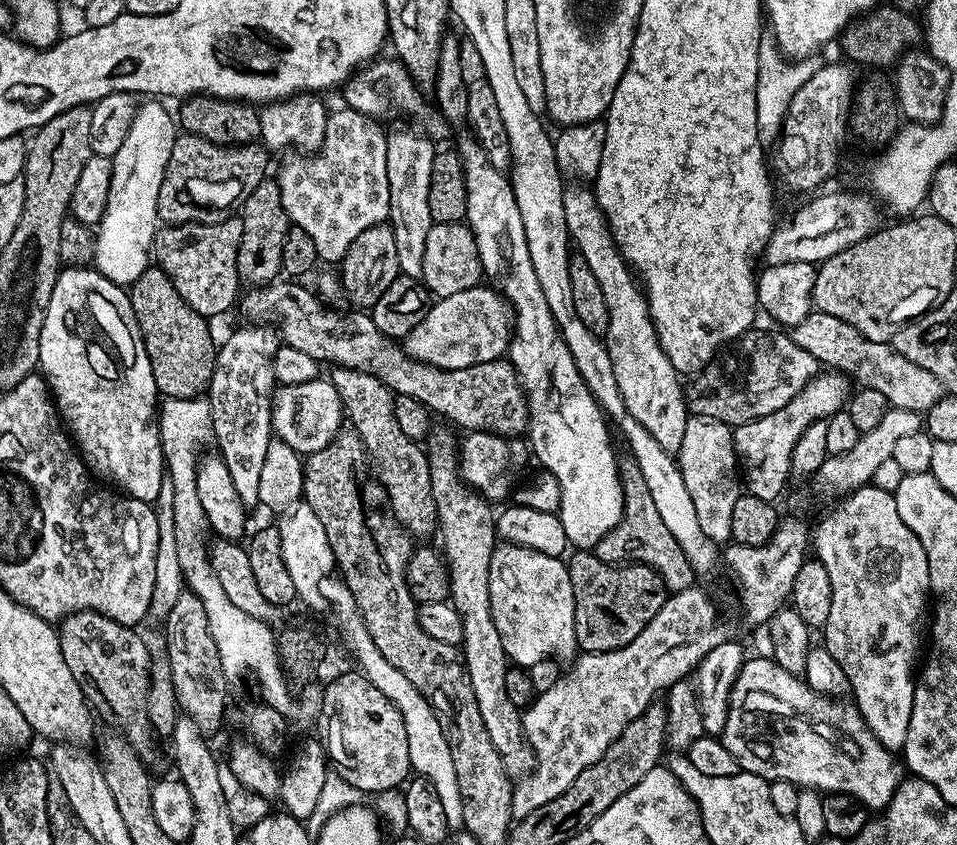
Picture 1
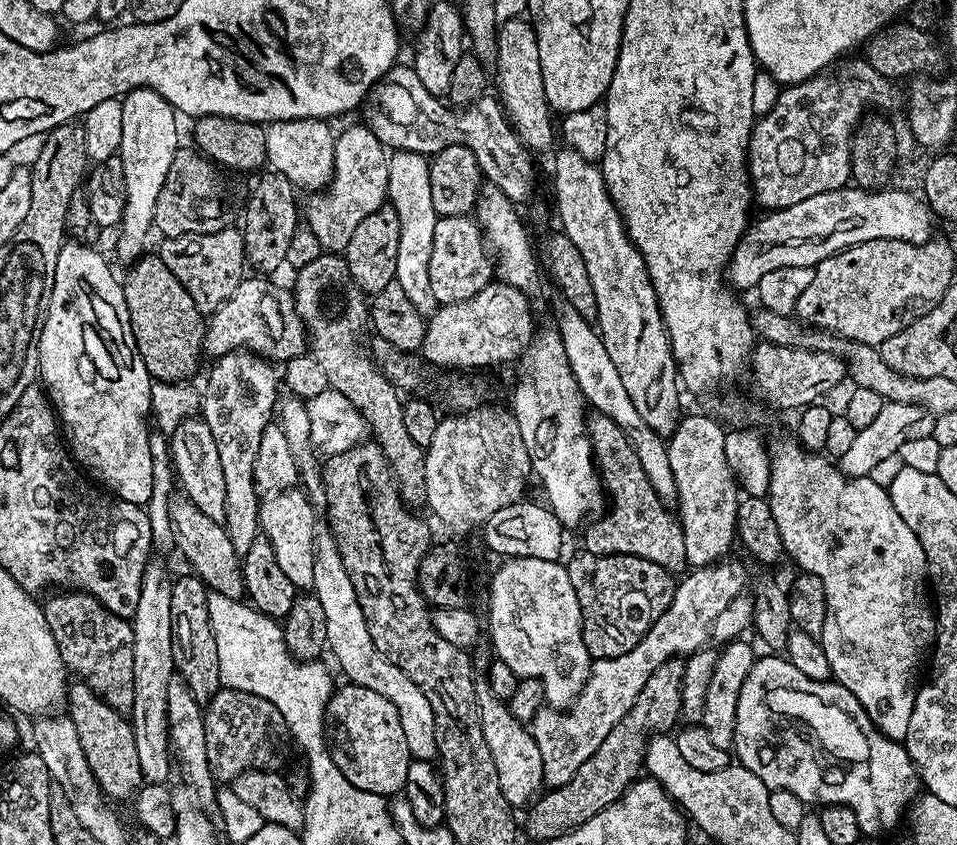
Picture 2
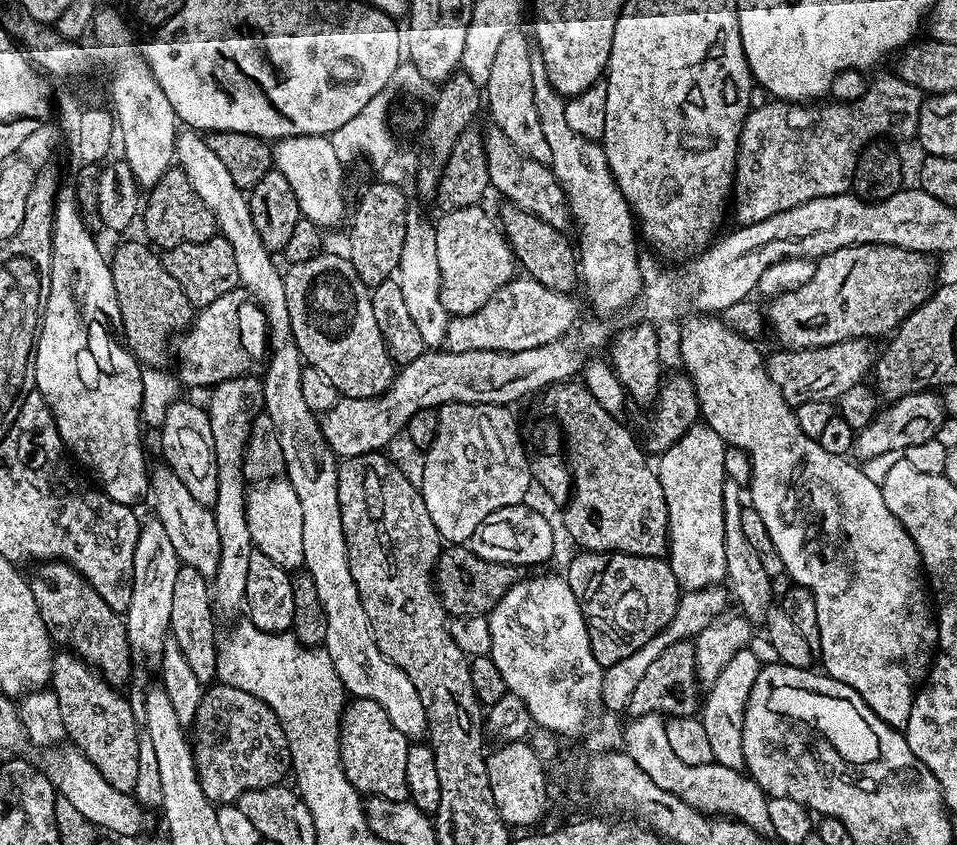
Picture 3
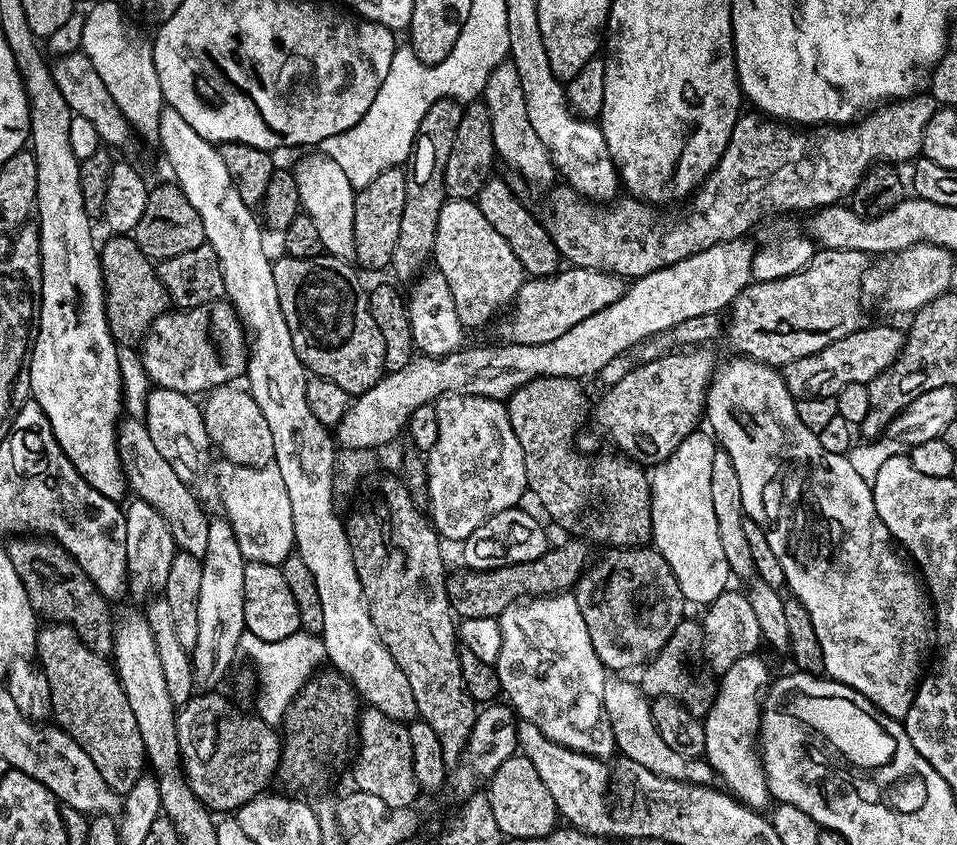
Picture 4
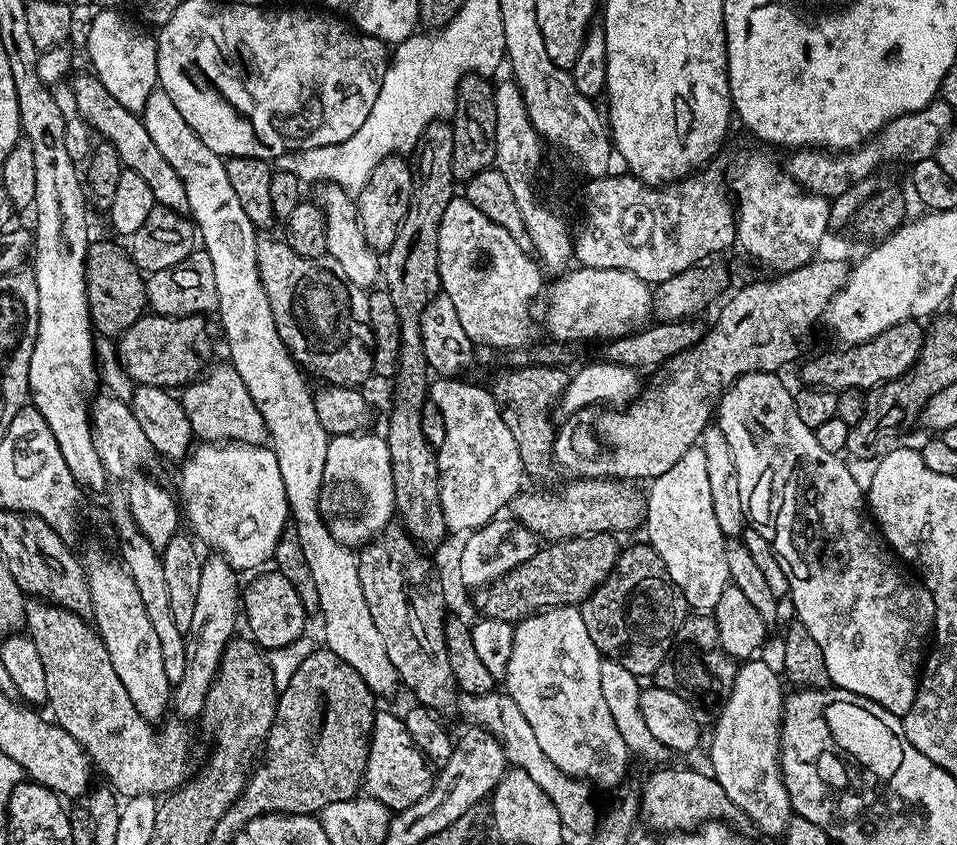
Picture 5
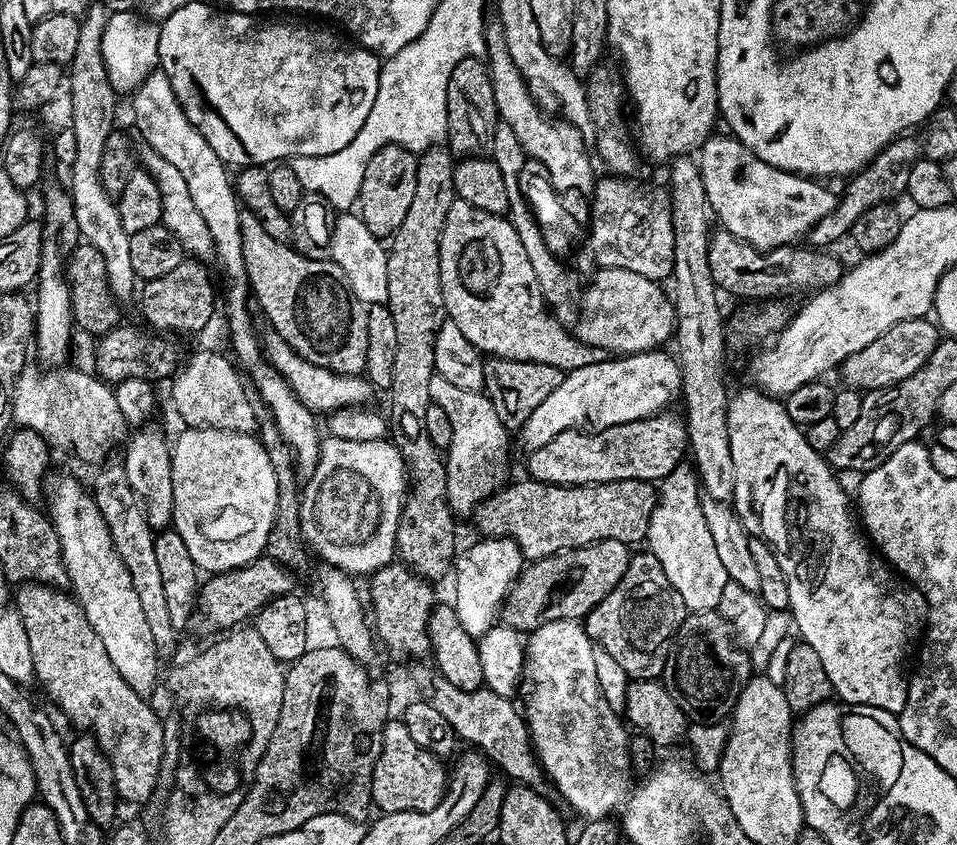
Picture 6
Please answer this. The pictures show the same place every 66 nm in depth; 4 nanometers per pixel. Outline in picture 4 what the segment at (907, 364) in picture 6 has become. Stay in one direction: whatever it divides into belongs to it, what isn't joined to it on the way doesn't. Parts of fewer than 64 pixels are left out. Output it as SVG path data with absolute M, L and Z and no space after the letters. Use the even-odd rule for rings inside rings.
M876 324L873 328L861 326L857 332L830 342L822 350L814 354L806 354L806 358L798 358L798 362L783 365L782 375L790 394L797 398L805 396L836 396L842 386L850 386L850 382L869 384L882 370L886 370L900 356L904 348L905 333L900 332L892 324Z

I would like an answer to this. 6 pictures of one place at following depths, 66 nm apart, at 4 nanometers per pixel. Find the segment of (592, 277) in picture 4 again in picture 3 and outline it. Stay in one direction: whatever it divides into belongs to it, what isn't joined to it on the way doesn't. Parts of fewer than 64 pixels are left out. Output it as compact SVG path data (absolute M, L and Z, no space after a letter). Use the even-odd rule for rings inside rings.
M523 279L509 280L484 306L474 310L474 314L453 315L448 322L443 347L450 352L534 350L534 346L546 346L546 342L559 340L573 331L577 323L576 304L571 300L573 297L567 292L550 290L537 280Z

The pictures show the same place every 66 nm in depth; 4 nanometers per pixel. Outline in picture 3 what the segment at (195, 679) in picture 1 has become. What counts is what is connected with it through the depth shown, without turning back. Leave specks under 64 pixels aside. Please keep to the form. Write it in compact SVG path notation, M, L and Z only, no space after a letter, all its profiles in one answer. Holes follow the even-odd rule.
M181 566L174 581L174 595L170 605L170 636L176 641L178 650L182 650L190 670L194 670L198 682L205 686L217 679L216 653L218 639L212 622L214 607L210 591L209 577L198 574L194 566Z

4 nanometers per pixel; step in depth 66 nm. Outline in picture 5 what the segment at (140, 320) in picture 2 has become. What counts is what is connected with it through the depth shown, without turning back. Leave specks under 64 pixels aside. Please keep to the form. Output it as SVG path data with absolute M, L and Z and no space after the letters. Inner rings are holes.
M93 239L88 245L88 253L84 259L86 274L86 294L88 309L92 315L92 327L104 336L119 338L127 328L134 326L142 315L142 297L144 281L139 268L123 247L120 248L110 240Z

